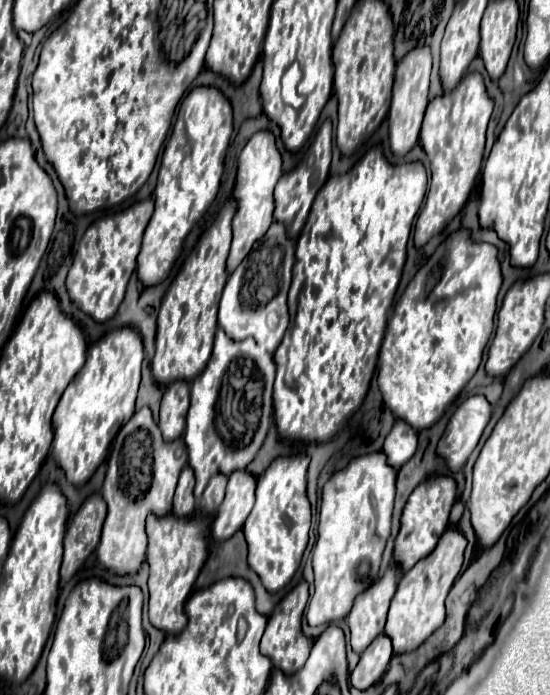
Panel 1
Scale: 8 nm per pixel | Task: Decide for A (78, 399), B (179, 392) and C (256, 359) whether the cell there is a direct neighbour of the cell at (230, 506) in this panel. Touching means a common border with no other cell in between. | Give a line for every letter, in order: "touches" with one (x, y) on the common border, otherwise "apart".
A: apart
B: apart
C: touches (235, 471)

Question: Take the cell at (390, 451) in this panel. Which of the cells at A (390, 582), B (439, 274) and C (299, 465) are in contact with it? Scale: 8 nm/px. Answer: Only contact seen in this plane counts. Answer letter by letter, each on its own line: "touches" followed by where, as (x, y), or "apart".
A: apart
B: touches (407, 424)
C: apart

